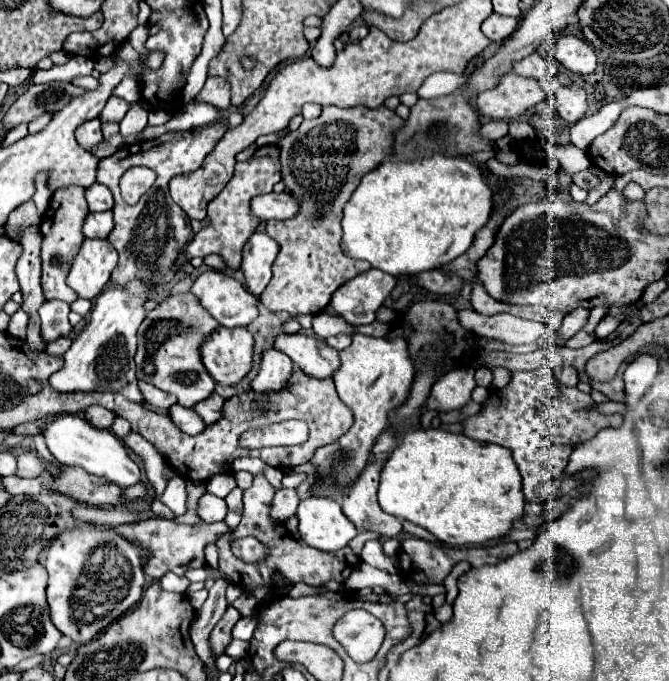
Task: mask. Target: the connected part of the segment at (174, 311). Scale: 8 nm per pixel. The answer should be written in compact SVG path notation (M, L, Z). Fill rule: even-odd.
M180 293L166 297L158 303L142 321L138 329L138 351L136 351L136 375L138 379L152 383L154 387L178 397L178 403L192 407L200 399L214 393L216 381L204 371L200 359L200 347L220 323L200 305L192 293Z

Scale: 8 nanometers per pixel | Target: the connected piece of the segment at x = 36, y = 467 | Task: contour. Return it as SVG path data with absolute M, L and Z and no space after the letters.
M34 449L18 455L18 473L16 473L18 477L38 477L42 469L46 469L46 465Z

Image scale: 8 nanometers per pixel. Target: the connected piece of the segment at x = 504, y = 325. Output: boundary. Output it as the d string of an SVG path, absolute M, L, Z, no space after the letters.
M464 309L458 313L458 319L462 327L484 335L490 339L500 339L508 345L520 345L520 343L536 343L538 339L548 337L550 343L558 345L558 337L554 329L550 329L544 323L538 321L526 321L518 319L510 313L496 313L496 315L482 315L474 309Z

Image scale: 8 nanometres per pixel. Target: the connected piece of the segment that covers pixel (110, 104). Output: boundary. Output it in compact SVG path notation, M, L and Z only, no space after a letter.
M110 97L106 101L106 107L100 113L100 121L102 123L118 123L128 111L128 103L120 97Z

